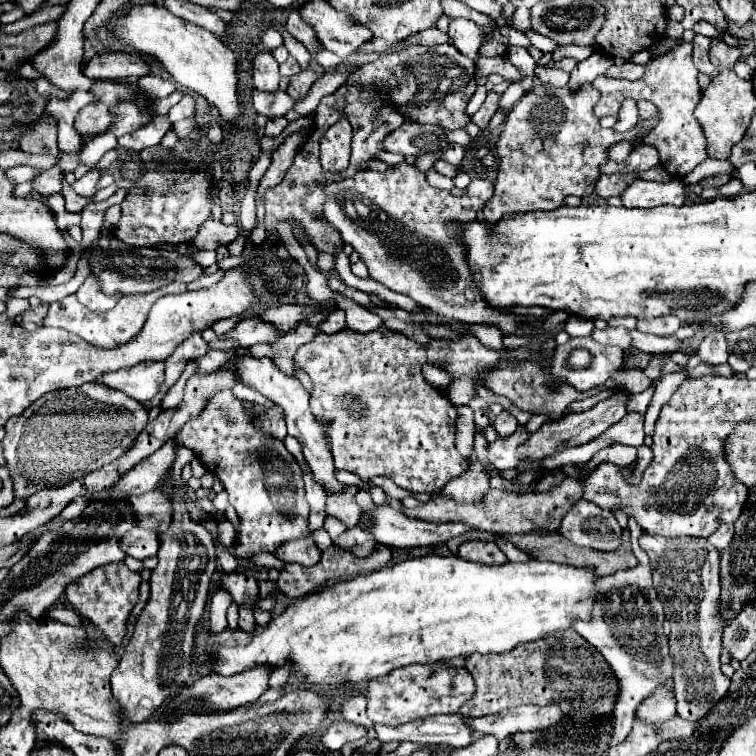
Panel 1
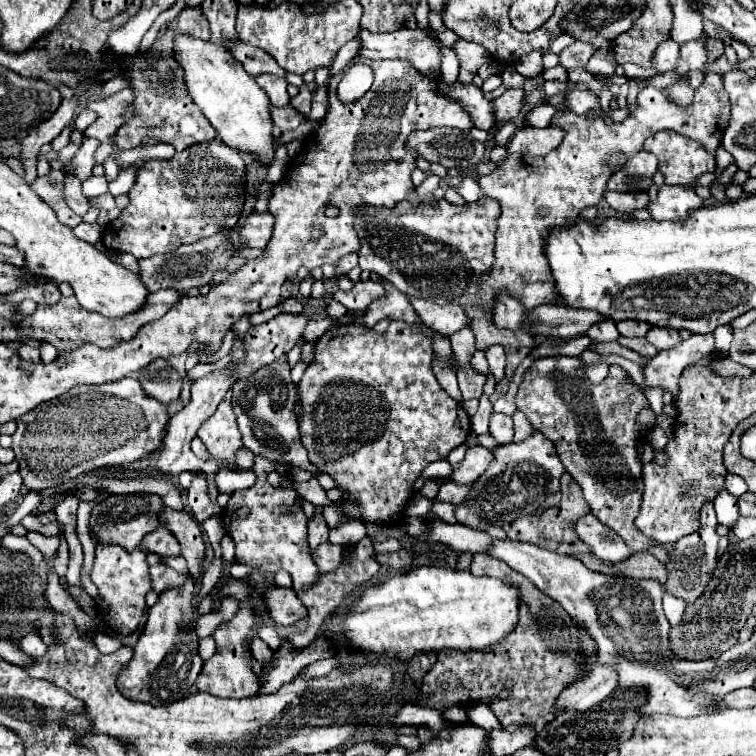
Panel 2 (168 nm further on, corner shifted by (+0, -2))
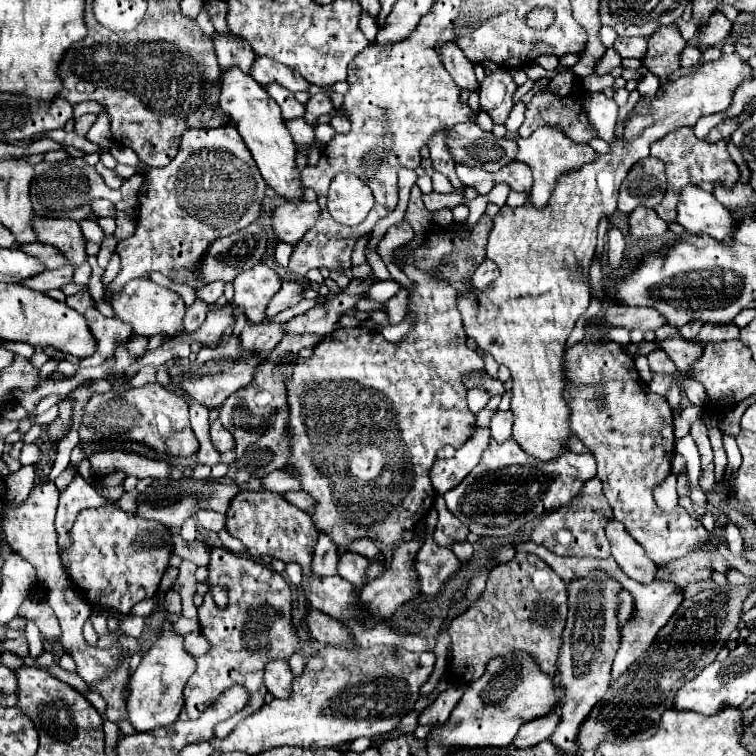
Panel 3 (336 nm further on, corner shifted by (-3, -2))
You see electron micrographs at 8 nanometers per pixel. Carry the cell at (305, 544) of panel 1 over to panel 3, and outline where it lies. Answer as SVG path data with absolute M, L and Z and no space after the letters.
M345 551L345 555L339 555L337 561L337 575L353 583L355 587L363 587L365 583L365 571L367 571L369 561L353 551Z

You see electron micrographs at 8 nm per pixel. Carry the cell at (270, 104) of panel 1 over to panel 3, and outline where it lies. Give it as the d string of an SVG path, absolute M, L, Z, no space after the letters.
M291 119L291 121L285 121L293 141L297 145L311 145L315 143L315 133L313 133L313 127L305 121L305 119Z

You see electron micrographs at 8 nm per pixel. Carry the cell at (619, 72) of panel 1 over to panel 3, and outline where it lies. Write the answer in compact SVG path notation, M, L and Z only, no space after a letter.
M687 45L687 47L683 49L683 53L681 53L681 67L683 67L683 69L689 69L689 67L697 65L699 59L701 59L701 49Z

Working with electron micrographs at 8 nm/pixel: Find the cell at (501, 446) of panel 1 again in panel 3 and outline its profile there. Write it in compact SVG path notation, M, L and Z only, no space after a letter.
M475 429L475 435L461 447L457 449L457 453L451 459L441 459L435 461L433 469L431 469L431 481L433 481L433 489L443 495L449 489L457 487L473 467L477 467L477 463L481 461L481 453L489 443L489 429Z

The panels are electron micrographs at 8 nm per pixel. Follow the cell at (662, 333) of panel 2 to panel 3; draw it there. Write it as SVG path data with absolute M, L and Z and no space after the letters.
M671 335L669 339L657 339L661 349L669 355L669 359L677 365L679 371L689 371L691 363L703 353L703 347L683 339L681 335Z

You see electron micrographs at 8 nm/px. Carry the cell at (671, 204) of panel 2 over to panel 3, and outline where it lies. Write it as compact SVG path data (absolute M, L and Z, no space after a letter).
M697 185L683 187L677 203L677 223L689 233L707 233L719 241L729 239L735 229L731 213Z

